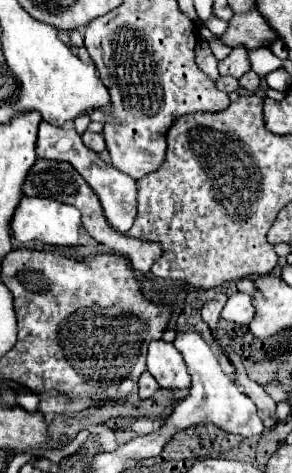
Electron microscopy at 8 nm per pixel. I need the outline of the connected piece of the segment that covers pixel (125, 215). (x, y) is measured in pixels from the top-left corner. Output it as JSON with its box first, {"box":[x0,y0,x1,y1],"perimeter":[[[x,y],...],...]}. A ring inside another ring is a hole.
{"box":[37,122,137,232],"perimeter":[[[41,122],[39,140],[37,140],[37,156],[57,160],[57,162],[69,162],[85,178],[85,182],[93,188],[93,192],[99,196],[105,218],[109,220],[109,224],[119,232],[127,232],[133,226],[133,220],[137,216],[135,180],[131,176],[119,172],[115,166],[103,162],[97,152],[91,152],[83,144],[83,140],[75,128],[57,128],[57,126],[51,126],[47,122]]]}

